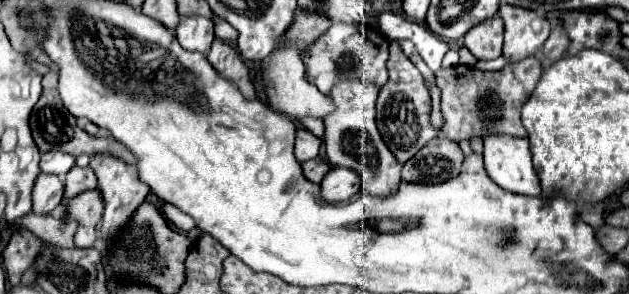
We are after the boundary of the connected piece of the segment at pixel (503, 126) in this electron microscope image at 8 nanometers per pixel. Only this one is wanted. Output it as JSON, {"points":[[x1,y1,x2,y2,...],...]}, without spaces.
{"points":[[525,58,521,62,509,64,501,72,481,72,475,68,467,72,459,72,457,68,445,68,445,70,441,68,435,74,435,84,441,88,443,94,441,134,453,142,461,142,493,132,525,138,527,132,521,124,519,112,525,100,529,98,529,94,533,92,533,88,537,86,541,70,543,68,537,58]]}

